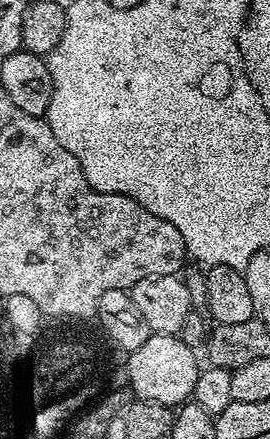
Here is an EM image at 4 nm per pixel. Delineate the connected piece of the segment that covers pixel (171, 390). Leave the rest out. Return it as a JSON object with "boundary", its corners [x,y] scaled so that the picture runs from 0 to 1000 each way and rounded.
{"boundary":[[[559,761],[478,815],[478,847],[467,872],[485,872],[496,897],[519,911],[548,911],[570,920],[674,925],[719,904],[730,861],[744,845],[744,820],[730,813],[726,795],[704,793],[659,763],[593,765]]]}

